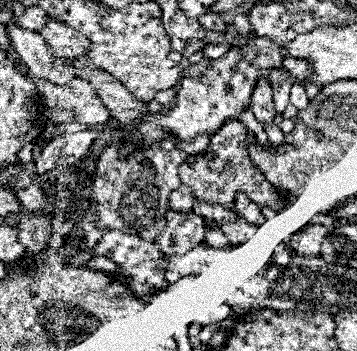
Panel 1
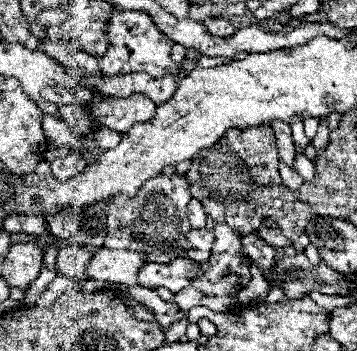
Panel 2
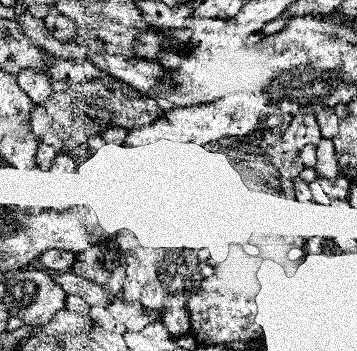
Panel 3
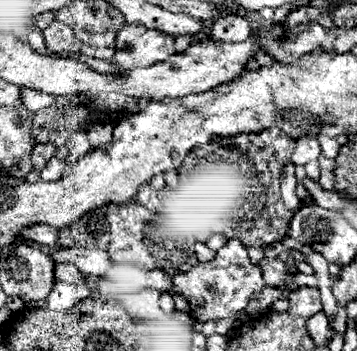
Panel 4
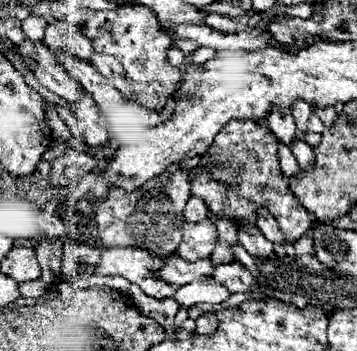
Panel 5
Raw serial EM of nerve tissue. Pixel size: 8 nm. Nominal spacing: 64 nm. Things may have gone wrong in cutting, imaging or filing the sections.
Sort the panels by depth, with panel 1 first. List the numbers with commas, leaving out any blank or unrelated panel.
1, 5, 2, 4, 3

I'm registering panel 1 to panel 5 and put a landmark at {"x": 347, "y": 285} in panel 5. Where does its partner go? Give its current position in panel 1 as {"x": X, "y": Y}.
{"x": 352, "y": 286}

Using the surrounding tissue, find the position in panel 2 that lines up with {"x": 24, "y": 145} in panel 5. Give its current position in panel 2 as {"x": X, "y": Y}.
{"x": 21, "y": 150}

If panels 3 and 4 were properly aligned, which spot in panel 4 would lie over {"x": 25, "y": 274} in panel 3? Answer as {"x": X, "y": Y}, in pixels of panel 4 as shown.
{"x": 15, "y": 252}

